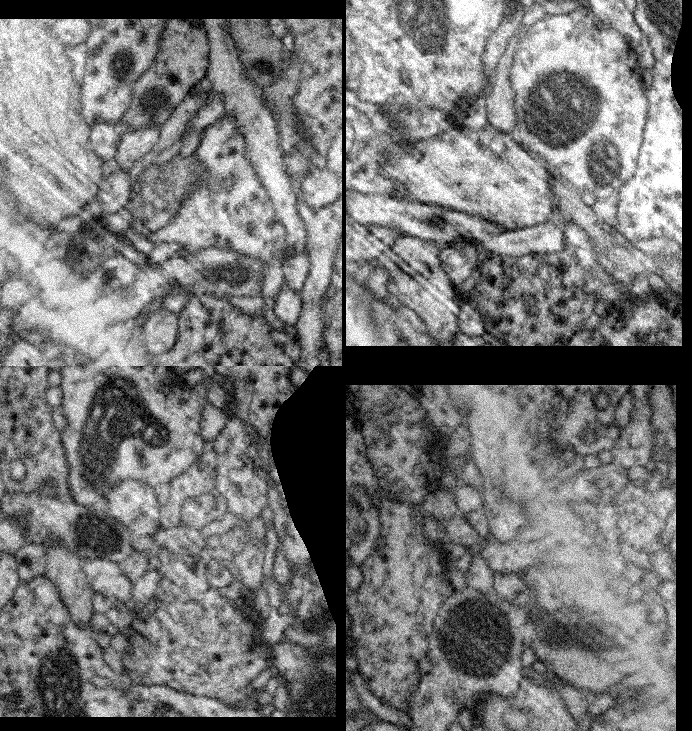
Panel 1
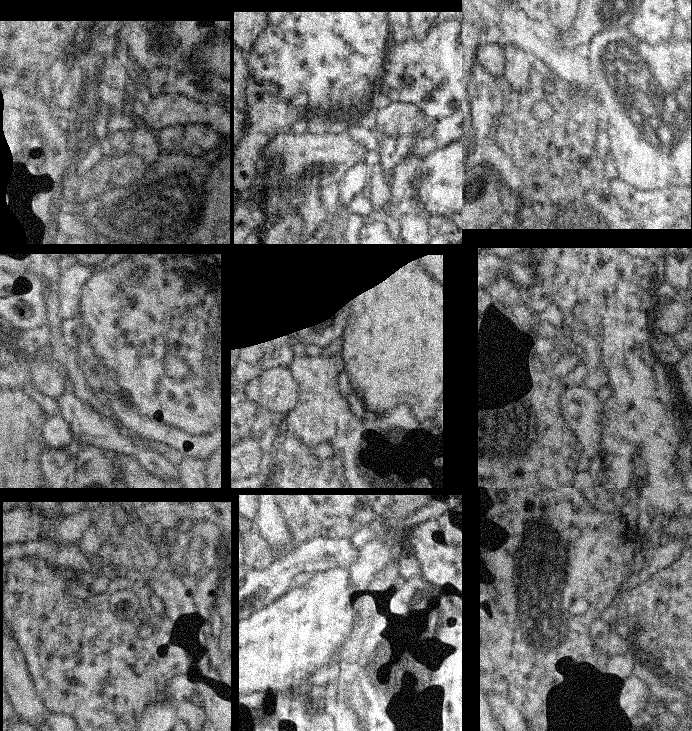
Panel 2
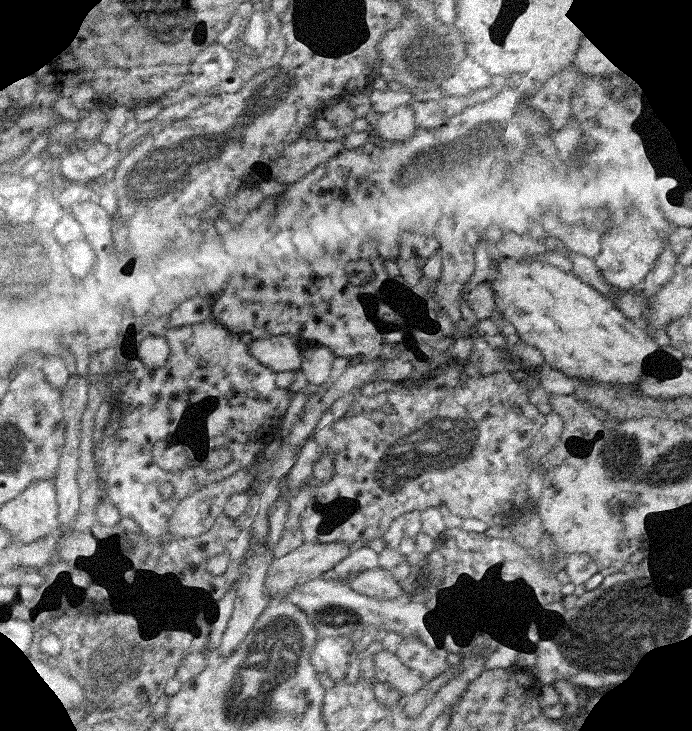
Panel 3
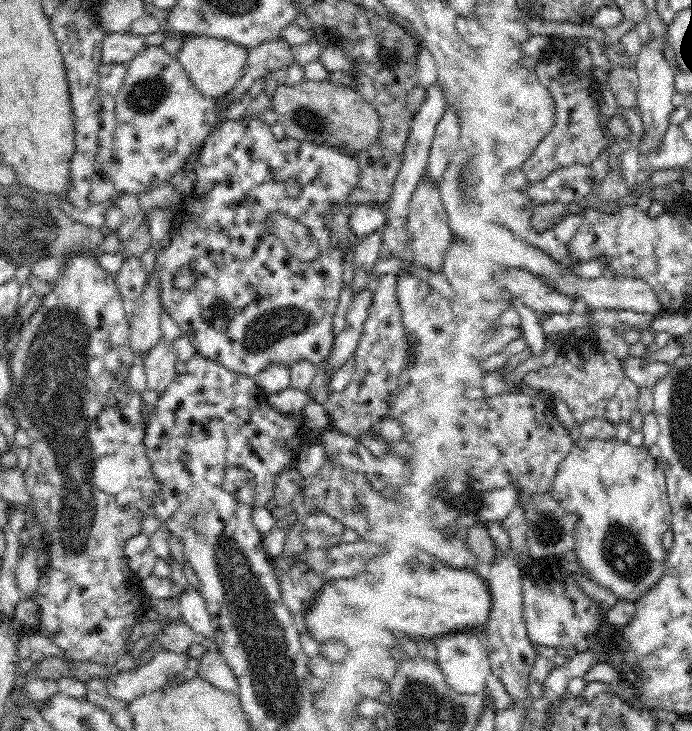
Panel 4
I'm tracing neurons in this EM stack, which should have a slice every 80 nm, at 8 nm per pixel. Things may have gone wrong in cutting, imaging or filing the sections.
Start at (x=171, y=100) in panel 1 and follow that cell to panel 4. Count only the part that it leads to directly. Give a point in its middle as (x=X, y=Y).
(x=215, y=66)

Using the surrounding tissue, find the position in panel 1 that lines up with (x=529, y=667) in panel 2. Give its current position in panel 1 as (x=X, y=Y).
(x=31, y=645)

